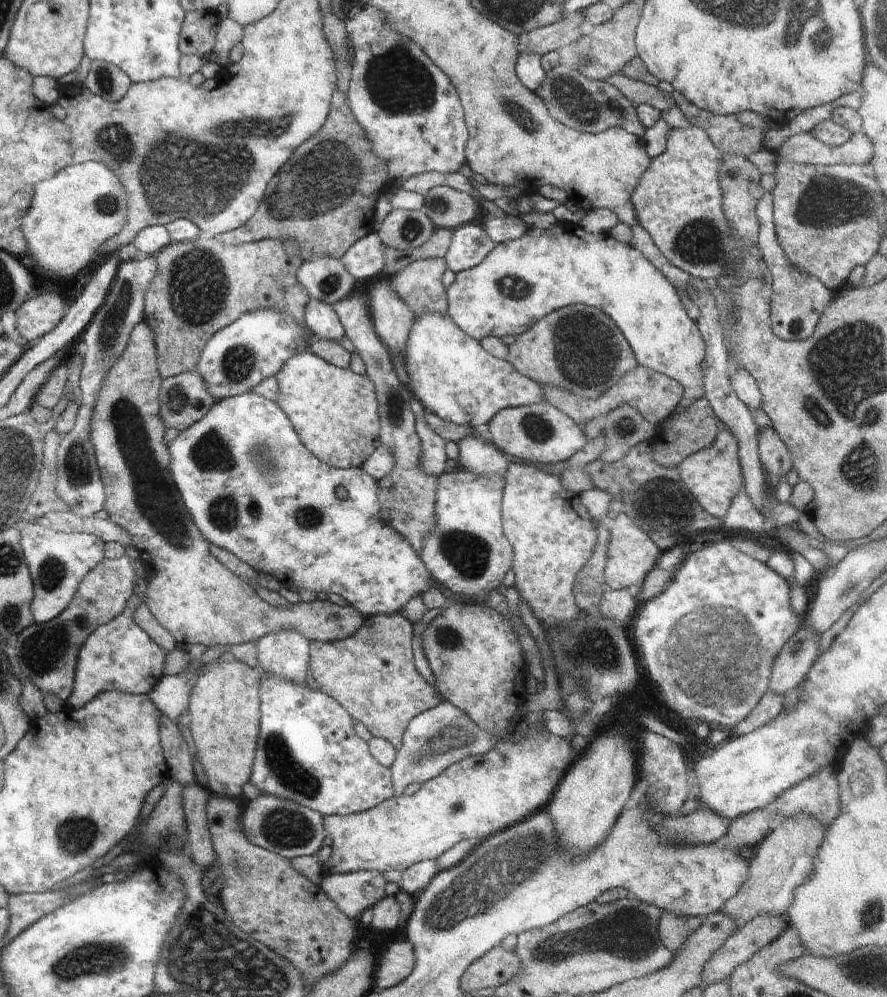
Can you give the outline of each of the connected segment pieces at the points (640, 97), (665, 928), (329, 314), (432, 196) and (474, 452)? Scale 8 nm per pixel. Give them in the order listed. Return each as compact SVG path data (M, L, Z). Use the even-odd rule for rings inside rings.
M622 72L607 76L605 81L615 86L635 106L647 104L660 112L675 106L670 93L660 90L657 86L627 77Z
M664 911L659 918L659 937L669 951L677 951L682 943L705 921L705 917L681 917Z
M310 298L304 309L305 324L316 338L339 341L345 335L333 305Z
M436 185L423 196L421 211L430 218L436 228L453 230L472 222L478 205L479 203L465 192Z
M476 429L476 432L457 440L459 466L479 475L494 473L505 478L509 460L489 443L489 437L483 429Z

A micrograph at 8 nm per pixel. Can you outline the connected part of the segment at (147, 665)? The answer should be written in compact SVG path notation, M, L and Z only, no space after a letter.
M144 593L132 594L119 615L105 625L100 625L86 639L79 652L72 694L66 701L67 707L73 713L104 691L147 695L154 685L164 678L162 670L164 670L167 652L150 638L146 628L138 626L135 621L135 610L140 603L144 603L144 600Z

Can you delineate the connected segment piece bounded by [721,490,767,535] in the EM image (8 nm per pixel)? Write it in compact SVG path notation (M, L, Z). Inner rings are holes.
M741 490L732 501L726 516L721 520L725 529L744 530L752 534L764 534L764 526L767 524L762 513L756 510L750 497Z

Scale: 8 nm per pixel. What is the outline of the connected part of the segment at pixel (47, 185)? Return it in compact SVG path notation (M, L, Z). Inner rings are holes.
M85 162L60 170L54 178L36 186L28 214L22 218L22 230L34 260L54 278L71 278L96 259L103 244L122 230L127 219L127 194L120 179L103 162Z

